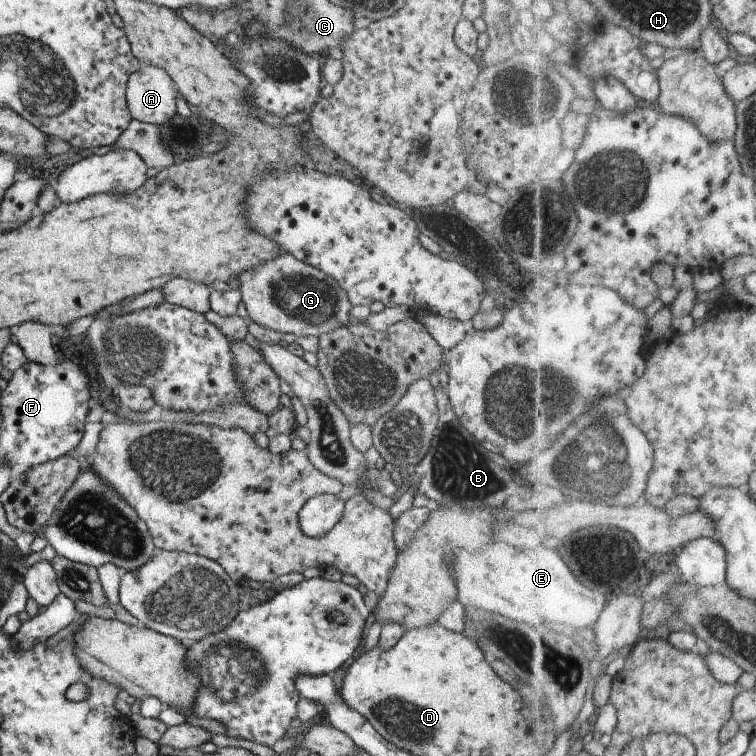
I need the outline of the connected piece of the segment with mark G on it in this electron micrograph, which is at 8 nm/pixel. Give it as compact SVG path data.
M287 253L281 254L273 260L267 260L259 266L253 266L251 270L241 272L237 279L239 280L240 302L245 304L247 319L265 328L271 328L271 330L277 330L280 333L288 332L296 337L317 336L319 338L321 334L327 334L335 328L343 328L354 320L349 315L352 305L347 300L347 294L341 290L341 286L333 278L323 274L321 270L317 270L317 268L305 264Z

